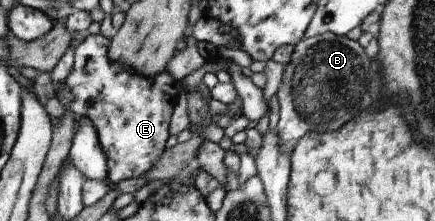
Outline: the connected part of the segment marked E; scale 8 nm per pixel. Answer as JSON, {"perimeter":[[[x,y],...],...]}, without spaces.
{"perimeter":[[[100,34],[88,35],[75,47],[75,61],[65,86],[57,92],[57,98],[64,106],[69,105],[77,117],[89,117],[96,126],[100,141],[109,164],[108,180],[111,183],[123,182],[127,178],[145,176],[163,157],[167,150],[167,140],[171,138],[171,114],[177,100],[184,91],[185,84],[178,81],[167,70],[148,77],[138,73],[132,66],[110,59],[112,39]]]}

